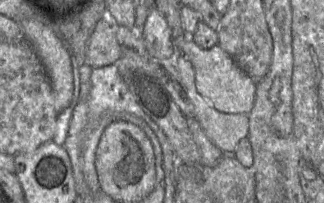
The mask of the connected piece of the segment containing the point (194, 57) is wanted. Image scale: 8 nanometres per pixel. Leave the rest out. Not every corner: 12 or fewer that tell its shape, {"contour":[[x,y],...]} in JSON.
{"contour":[[188,35],[177,52],[193,63],[197,89],[215,109],[251,112],[256,81],[219,44]]}

